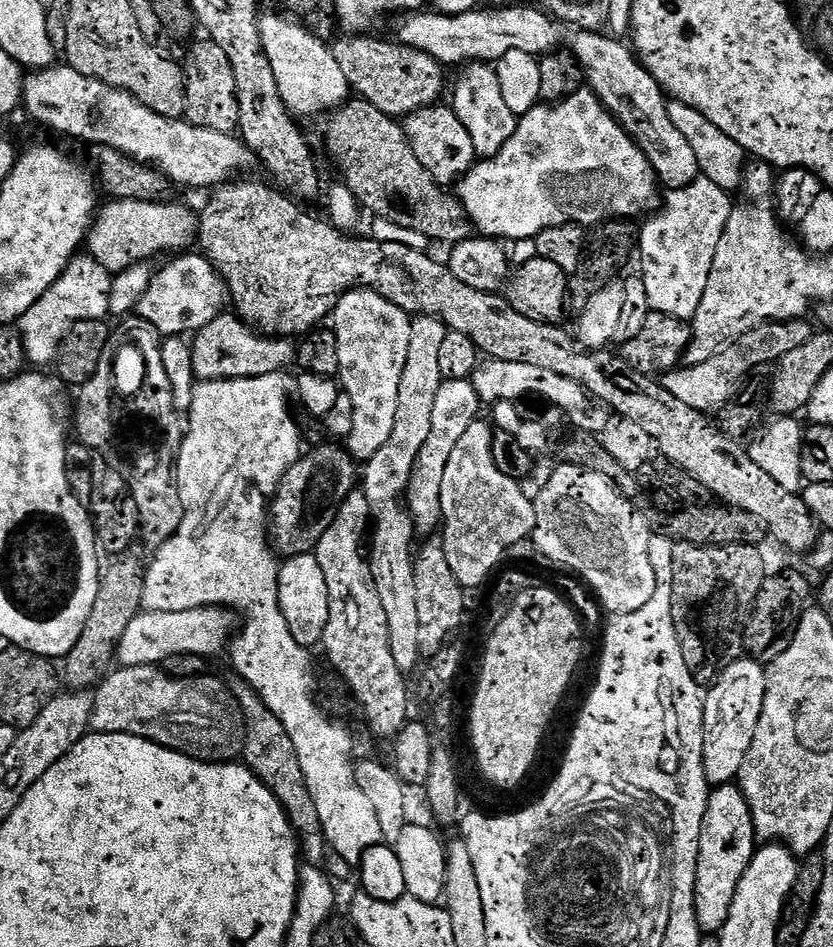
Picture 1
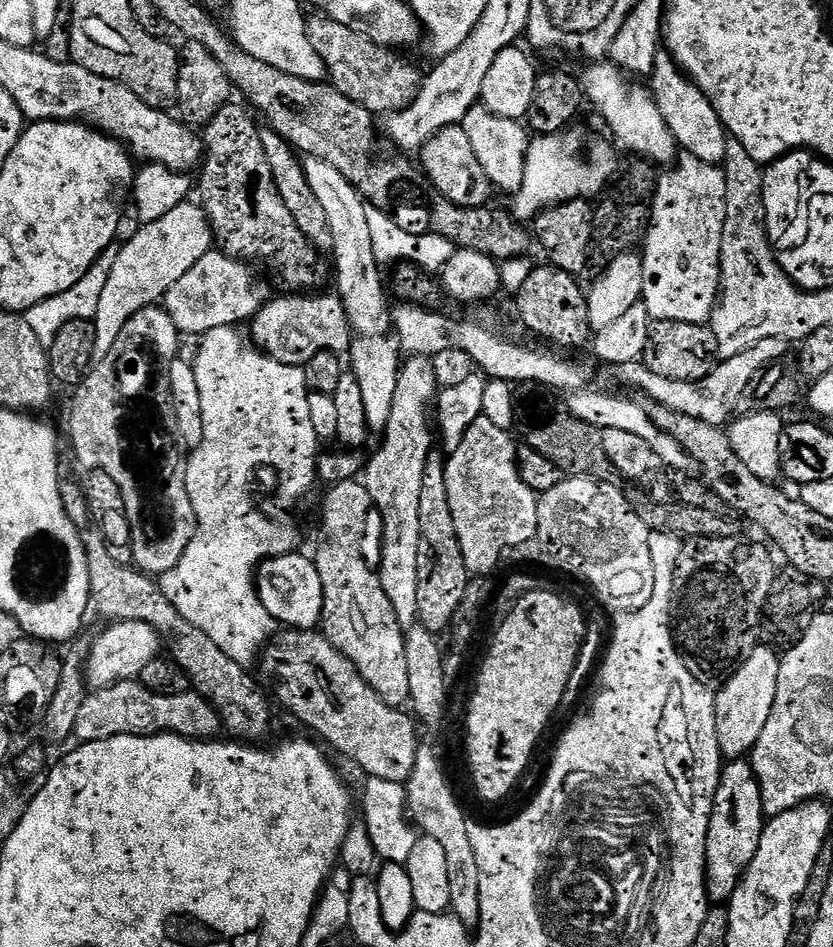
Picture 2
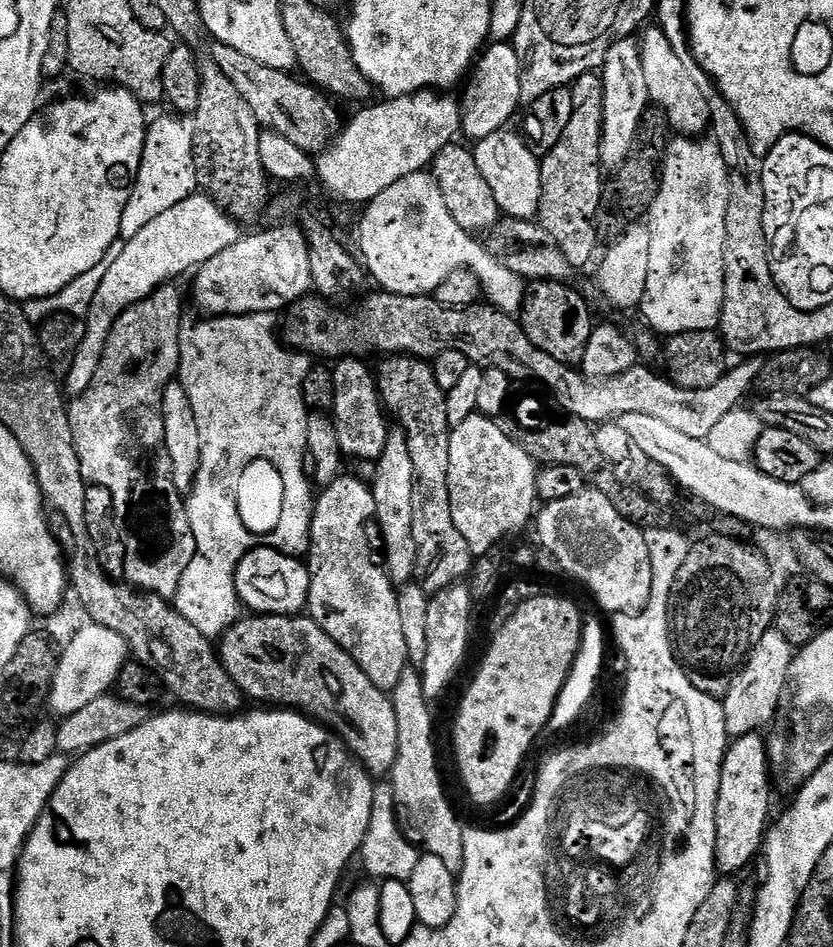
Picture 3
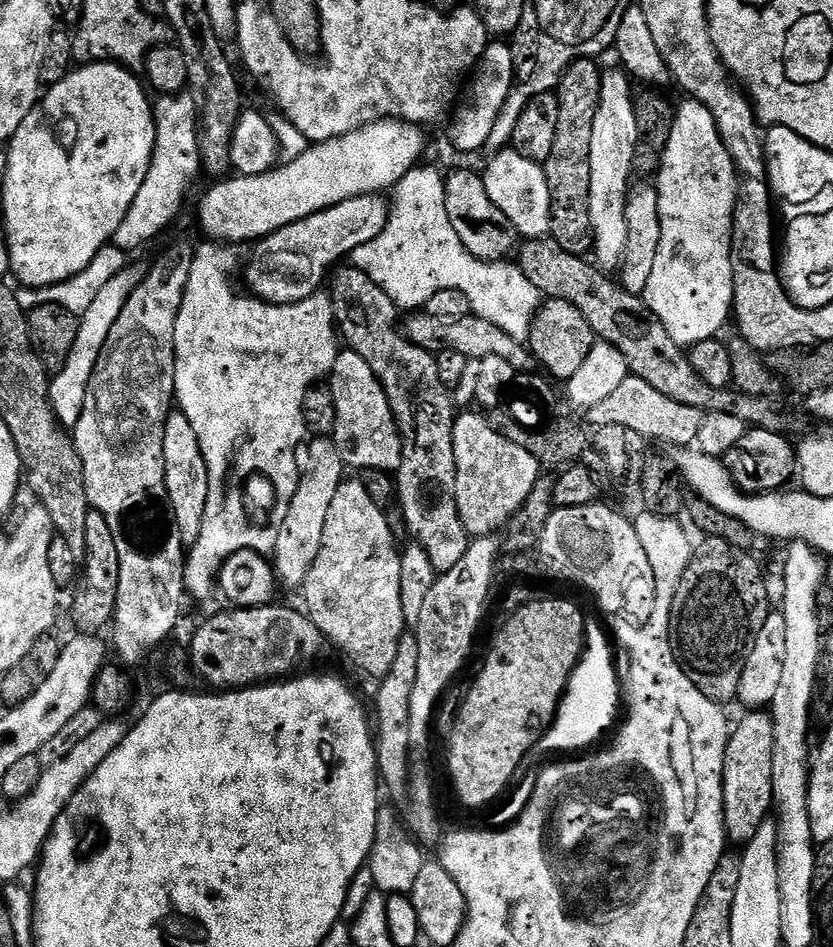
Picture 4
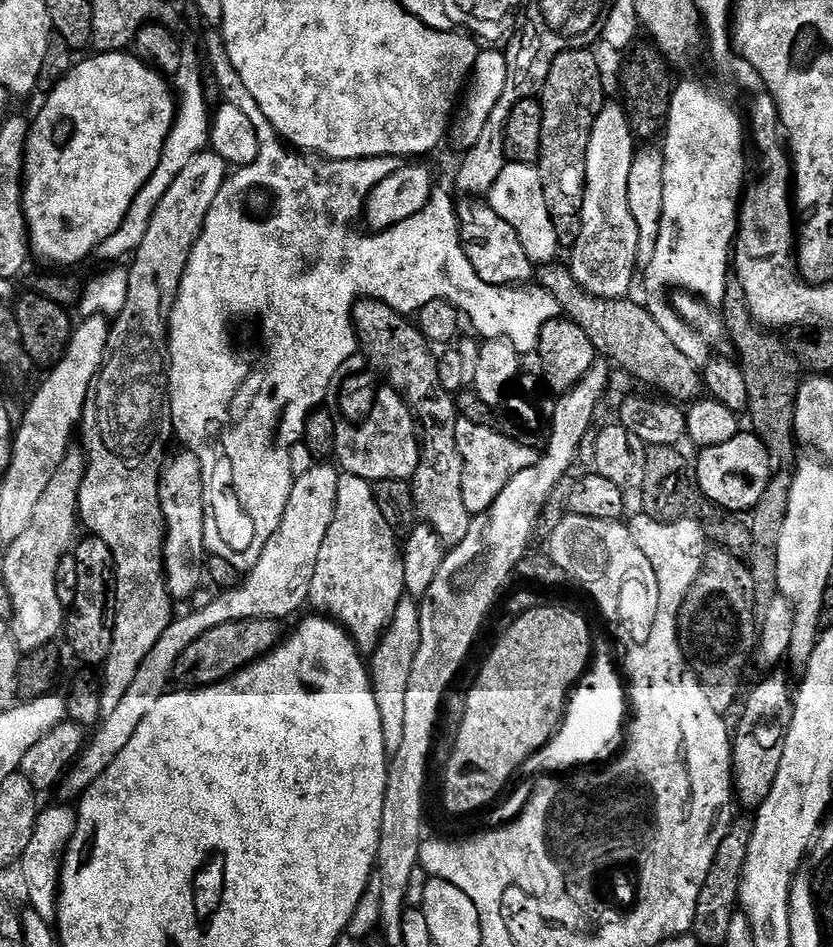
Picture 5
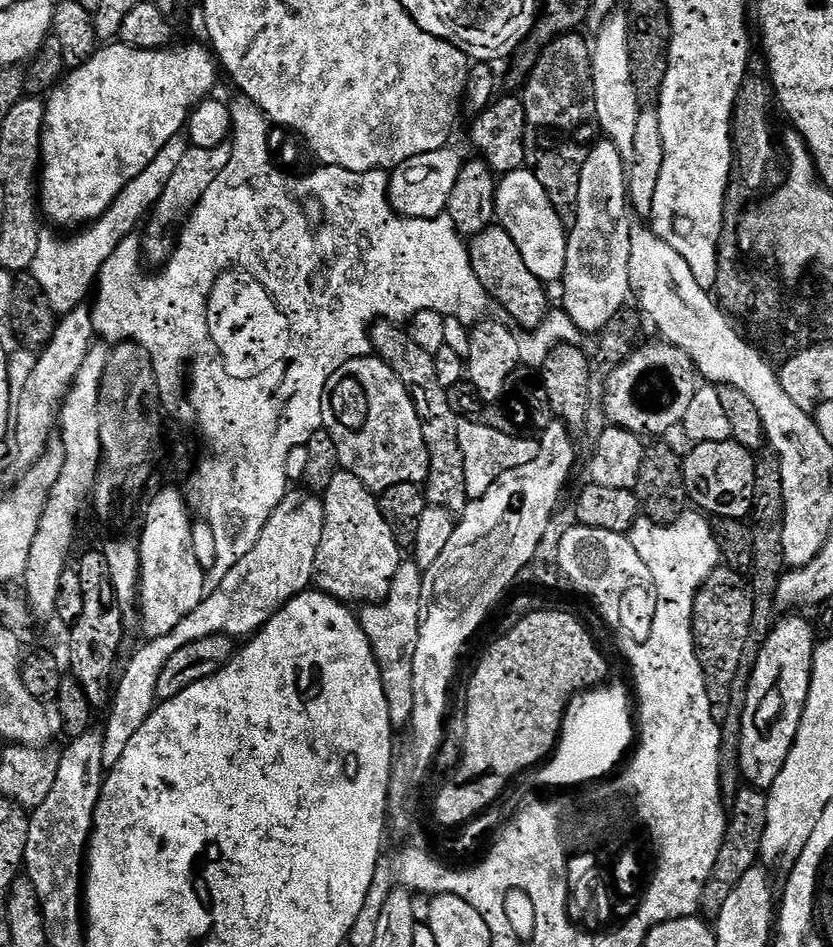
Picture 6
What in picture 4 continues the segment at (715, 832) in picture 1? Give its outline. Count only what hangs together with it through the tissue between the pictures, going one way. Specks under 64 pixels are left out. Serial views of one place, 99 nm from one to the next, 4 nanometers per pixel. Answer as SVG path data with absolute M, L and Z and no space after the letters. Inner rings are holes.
M752 710L740 721L735 721L728 737L726 758L724 759L724 831L727 839L737 846L743 846L758 834L758 826L769 819L773 811L772 775L774 774L774 722L771 715L764 710Z

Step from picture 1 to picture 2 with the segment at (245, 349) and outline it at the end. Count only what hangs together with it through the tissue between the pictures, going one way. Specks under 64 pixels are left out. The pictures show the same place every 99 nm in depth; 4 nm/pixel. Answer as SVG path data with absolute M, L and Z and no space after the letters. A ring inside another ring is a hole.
M284 294L277 300L269 299L256 313L250 327L256 331L255 347L263 350L274 362L303 368L314 354L335 352L344 354L352 347L354 325L348 321L345 301L339 295L312 296L316 294Z

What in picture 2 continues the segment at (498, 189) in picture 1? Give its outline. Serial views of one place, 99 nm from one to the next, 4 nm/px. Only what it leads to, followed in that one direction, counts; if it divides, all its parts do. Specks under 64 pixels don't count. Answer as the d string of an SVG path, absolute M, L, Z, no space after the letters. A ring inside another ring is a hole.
M572 130L554 136L536 136L528 145L522 184L511 197L511 215L521 222L532 222L541 212L560 204L572 200L595 201L613 183L618 172L617 149L609 144L604 140L594 141L588 148L588 157L584 157L580 154L580 140Z

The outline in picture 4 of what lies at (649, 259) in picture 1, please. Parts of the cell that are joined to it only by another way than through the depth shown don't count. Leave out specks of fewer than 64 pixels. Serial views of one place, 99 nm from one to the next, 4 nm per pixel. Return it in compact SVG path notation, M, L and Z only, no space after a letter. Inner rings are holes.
M691 98L685 99L685 104L679 105L678 111L675 113L672 121L672 129L670 130L670 142L664 151L664 157L660 159L660 171L655 177L654 183L656 193L658 194L658 214L660 215L660 225L662 226L662 238L658 242L658 258L654 258L654 271L650 273L650 282L646 282L646 290L642 297L645 304L648 305L650 311L658 318L658 322L662 322L662 326L666 326L666 334L670 334L670 338L674 338L674 342L678 342L680 347L688 350L693 344L698 342L706 342L707 340L715 340L721 335L720 331L724 328L724 323L729 323L730 317L733 315L734 309L734 266L732 265L732 219L736 213L736 197L738 195L738 173L736 171L736 163L732 161L732 155L729 154L720 135L718 134L718 126L714 114L710 114L710 110L706 110L706 106L702 106L698 101Z

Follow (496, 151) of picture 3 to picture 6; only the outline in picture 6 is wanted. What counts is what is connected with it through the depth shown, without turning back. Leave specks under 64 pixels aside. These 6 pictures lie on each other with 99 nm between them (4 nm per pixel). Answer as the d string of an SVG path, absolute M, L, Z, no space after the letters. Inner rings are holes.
M523 167L517 172L505 172L499 177L496 185L496 218L499 227L504 228L510 238L514 238L514 246L518 246L534 278L546 286L552 286L555 280L556 283L563 281L569 229L558 210L554 210L550 194L542 190L542 182L538 182L535 172Z

